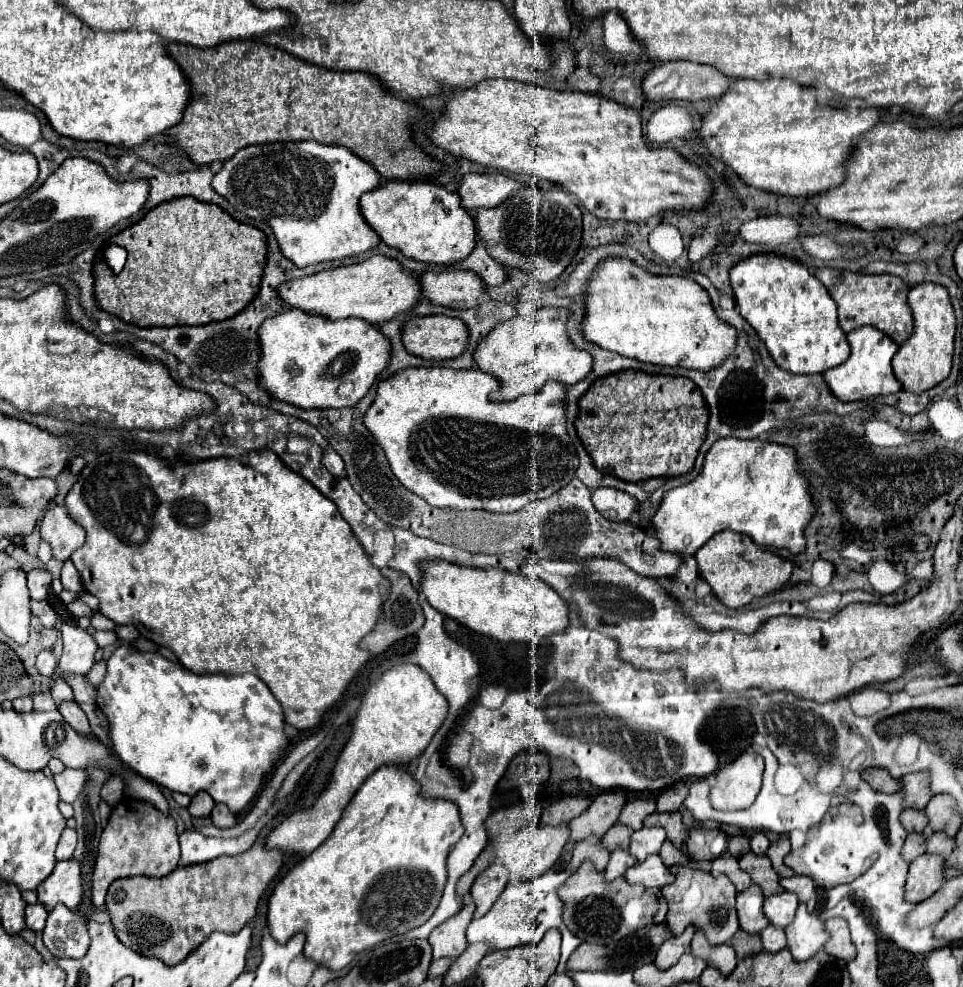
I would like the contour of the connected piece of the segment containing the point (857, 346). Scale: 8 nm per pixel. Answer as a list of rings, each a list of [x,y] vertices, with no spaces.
[[[859,328],[857,332],[849,332],[847,340],[851,346],[851,356],[847,358],[847,362],[843,362],[835,368],[829,368],[823,374],[831,392],[841,402],[867,400],[873,396],[889,396],[889,394],[897,394],[903,390],[901,382],[895,378],[893,368],[891,368],[891,358],[899,350],[899,346],[893,344],[893,340],[889,340],[889,336],[885,336],[883,332],[877,332],[877,328]]]

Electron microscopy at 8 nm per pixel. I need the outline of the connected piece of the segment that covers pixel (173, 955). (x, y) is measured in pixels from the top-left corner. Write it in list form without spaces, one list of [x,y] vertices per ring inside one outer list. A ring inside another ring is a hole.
[[[265,832],[241,854],[179,866],[163,878],[131,876],[115,880],[107,890],[105,906],[117,938],[131,950],[173,966],[185,960],[211,932],[239,932],[257,914],[259,898],[283,860],[281,852],[263,848],[263,836]]]

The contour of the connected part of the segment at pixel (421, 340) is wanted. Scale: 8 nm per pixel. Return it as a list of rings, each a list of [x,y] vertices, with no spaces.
[[[423,316],[411,318],[403,328],[405,348],[429,360],[459,358],[469,344],[469,328],[459,318]]]

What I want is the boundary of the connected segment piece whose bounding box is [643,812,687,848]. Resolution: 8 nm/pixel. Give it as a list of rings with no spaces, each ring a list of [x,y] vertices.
[[[671,812],[671,814],[651,814],[649,818],[645,818],[645,828],[653,828],[653,826],[661,826],[667,832],[667,838],[673,842],[675,848],[681,848],[685,838],[687,838],[687,830],[681,824],[681,814],[679,812]]]

